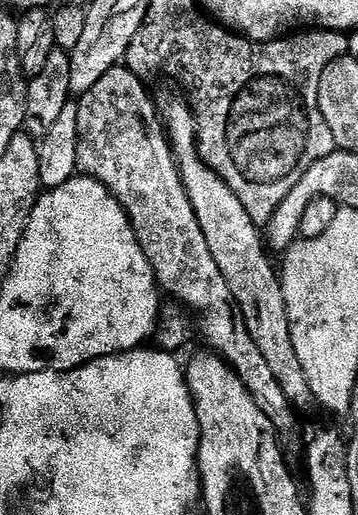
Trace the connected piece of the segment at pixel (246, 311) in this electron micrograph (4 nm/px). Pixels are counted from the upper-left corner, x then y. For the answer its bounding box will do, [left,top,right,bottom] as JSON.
[161,95,313,404]

